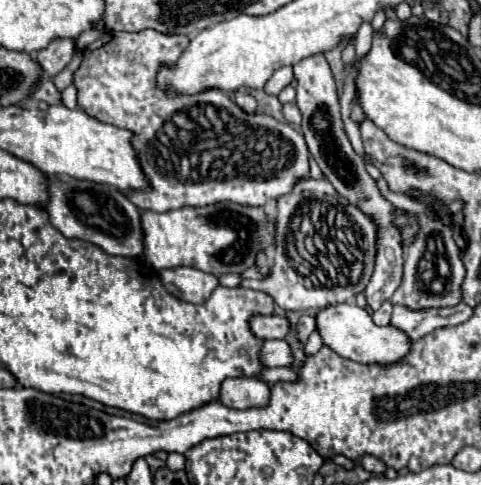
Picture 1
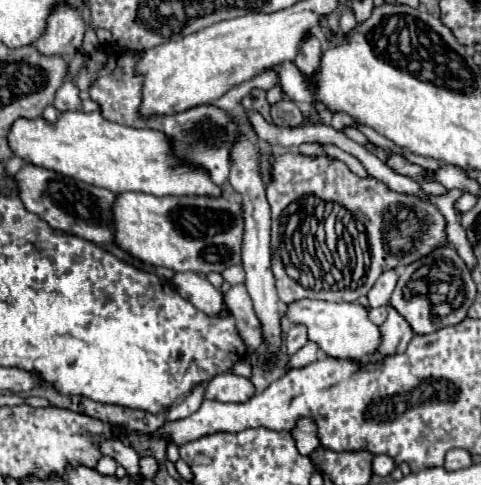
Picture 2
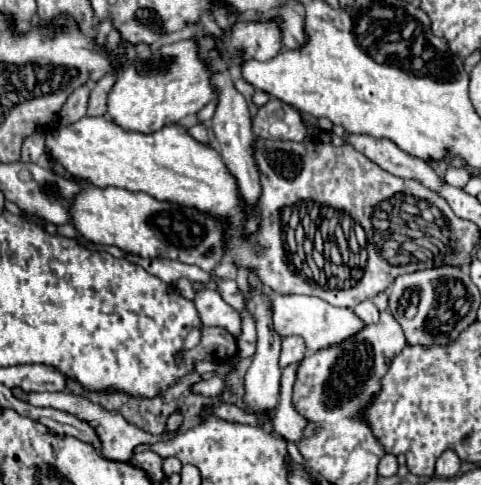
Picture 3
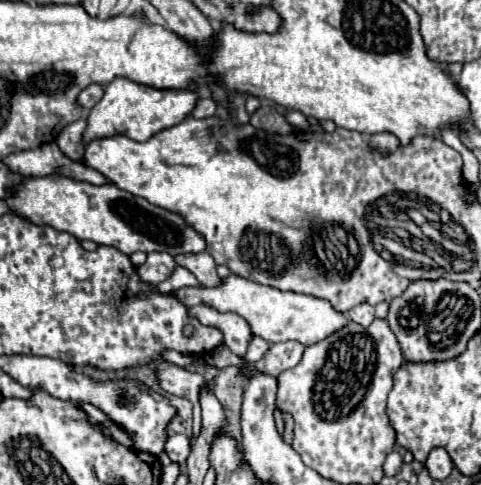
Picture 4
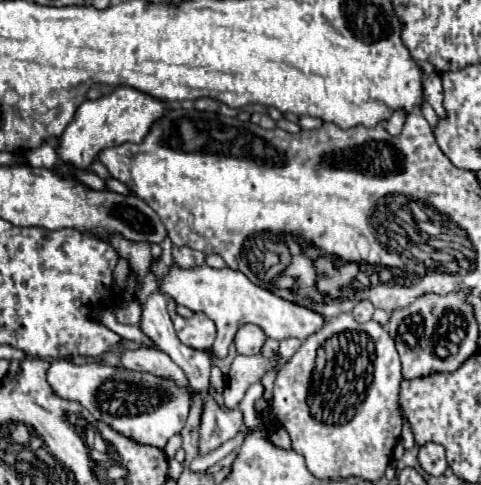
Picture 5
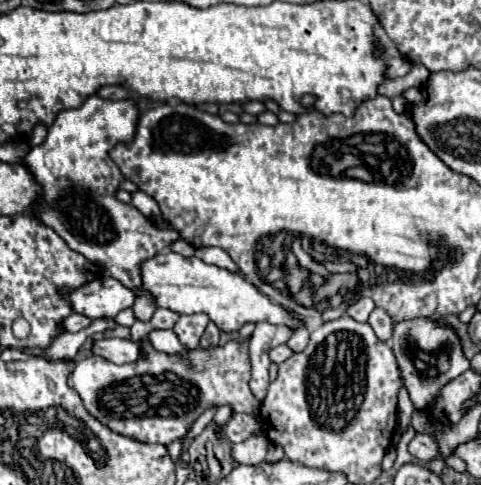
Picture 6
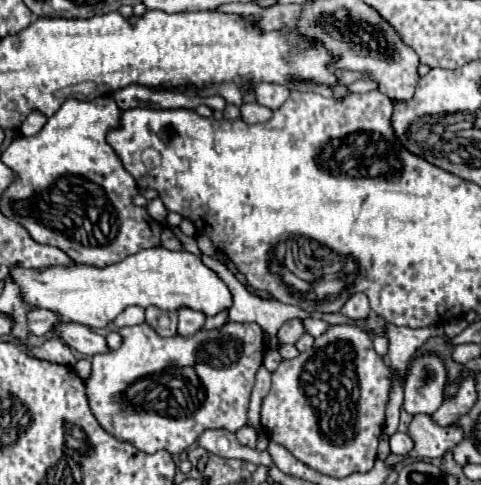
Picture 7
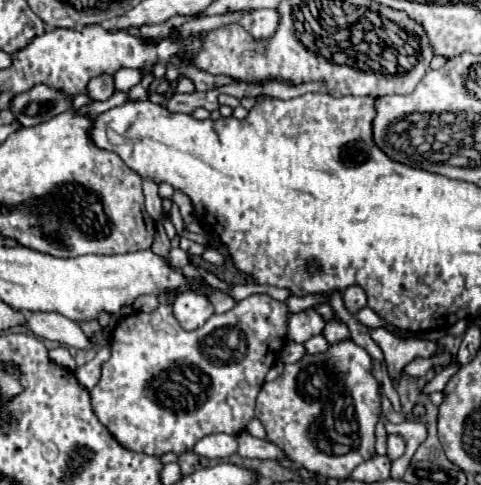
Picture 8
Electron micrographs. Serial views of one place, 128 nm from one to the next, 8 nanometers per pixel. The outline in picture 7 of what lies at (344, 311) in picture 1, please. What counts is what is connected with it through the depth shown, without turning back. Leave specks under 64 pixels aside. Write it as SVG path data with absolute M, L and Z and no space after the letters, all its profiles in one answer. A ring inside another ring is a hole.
M164 246L140 250L138 254L106 268L74 264L70 268L52 266L38 272L16 266L12 270L12 278L20 284L24 300L34 308L52 310L64 320L90 328L108 326L128 306L158 306L168 312L192 308L204 312L206 316L216 316L232 306L232 292L226 282L210 270L200 256L186 250L172 252Z

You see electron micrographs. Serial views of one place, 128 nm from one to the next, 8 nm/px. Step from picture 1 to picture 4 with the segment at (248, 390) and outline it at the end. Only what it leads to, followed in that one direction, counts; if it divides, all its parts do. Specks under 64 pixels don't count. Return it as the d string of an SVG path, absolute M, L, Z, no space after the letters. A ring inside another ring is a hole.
M160 362L158 366L158 378L160 378L160 386L174 396L182 396L186 400L190 400L193 404L193 429L192 429L192 446L200 433L202 426L201 407L198 402L200 390L206 386L206 380L202 374L192 372L192 370L184 370L176 364L170 362Z

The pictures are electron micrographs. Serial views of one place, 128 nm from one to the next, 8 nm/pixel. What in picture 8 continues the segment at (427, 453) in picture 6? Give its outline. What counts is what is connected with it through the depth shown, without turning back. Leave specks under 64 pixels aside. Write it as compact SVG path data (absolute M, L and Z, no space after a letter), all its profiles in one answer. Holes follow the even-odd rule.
M390 434L388 436L388 456L392 460L400 458L404 454L404 448L406 448L406 442L404 442L404 438L400 434Z

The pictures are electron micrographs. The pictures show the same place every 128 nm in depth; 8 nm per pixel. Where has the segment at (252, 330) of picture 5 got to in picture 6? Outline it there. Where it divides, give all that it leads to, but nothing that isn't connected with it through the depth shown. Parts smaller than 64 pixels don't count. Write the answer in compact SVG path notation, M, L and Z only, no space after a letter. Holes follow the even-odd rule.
M268 322L256 324L250 340L248 340L248 352L252 362L252 378L250 388L258 400L264 400L266 388L268 388L268 352L274 346L286 344L292 336L292 330L286 326L274 326Z

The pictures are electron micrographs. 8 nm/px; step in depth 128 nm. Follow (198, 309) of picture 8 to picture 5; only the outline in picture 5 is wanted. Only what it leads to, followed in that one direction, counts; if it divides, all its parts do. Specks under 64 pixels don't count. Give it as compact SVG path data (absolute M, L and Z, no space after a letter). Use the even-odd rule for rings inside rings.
M168 300L168 314L172 316L174 330L182 344L196 348L196 350L208 350L212 346L212 342L216 338L216 326L212 324L212 320L208 316L198 312L186 320L176 312L174 300Z

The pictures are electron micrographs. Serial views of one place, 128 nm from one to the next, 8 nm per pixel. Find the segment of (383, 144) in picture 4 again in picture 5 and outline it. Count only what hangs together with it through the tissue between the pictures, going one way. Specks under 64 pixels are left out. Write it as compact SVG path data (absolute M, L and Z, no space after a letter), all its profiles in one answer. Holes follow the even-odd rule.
M402 110L394 112L392 118L384 124L384 128L388 128L388 132L392 132L392 136L398 136L398 134L400 134L400 128L404 126L404 120L406 120L404 116L406 116L406 114L404 114Z

